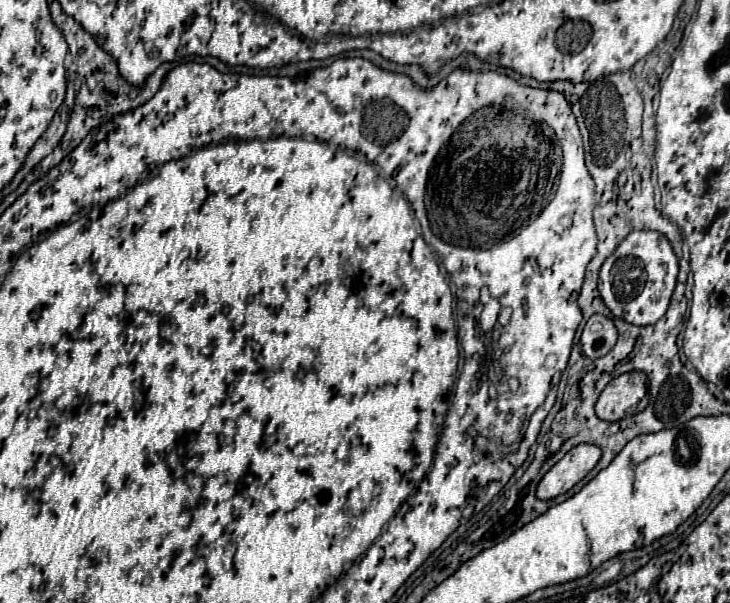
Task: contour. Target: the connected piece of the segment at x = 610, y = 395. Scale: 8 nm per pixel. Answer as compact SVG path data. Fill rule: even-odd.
M628 371L614 377L596 401L596 415L604 421L620 421L622 417L632 417L640 413L646 399L646 375L642 371Z

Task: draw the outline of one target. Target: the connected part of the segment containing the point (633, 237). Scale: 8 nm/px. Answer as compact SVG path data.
M630 231L602 263L598 291L614 317L634 325L652 325L668 309L678 275L678 259L670 241L658 231Z

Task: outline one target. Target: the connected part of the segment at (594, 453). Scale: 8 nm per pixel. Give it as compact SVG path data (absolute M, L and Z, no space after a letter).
M576 445L570 449L538 483L538 499L554 499L568 489L572 489L580 479L584 479L592 467L598 463L602 451L596 445Z

